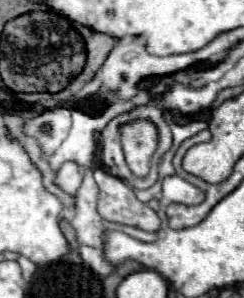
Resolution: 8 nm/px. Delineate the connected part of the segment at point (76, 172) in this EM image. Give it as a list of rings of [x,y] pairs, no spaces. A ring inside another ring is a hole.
[[[65,163],[57,175],[55,175],[55,185],[61,187],[65,193],[69,195],[75,195],[75,191],[79,189],[81,185],[81,179],[83,179],[83,169],[77,165],[77,163]]]

